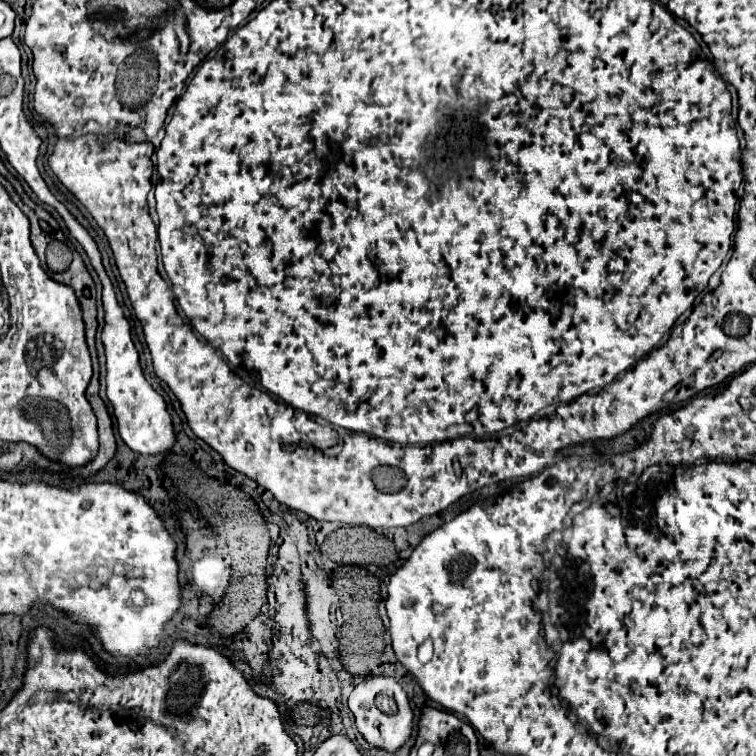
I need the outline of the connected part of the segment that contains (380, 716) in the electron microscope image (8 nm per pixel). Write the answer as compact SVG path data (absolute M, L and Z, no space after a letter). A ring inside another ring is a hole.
M377 675L377 677L367 677L365 681L361 681L359 685L355 685L353 693L349 695L349 709L351 713L355 715L355 723L357 723L357 729L359 733L375 747L379 749L385 749L389 753L397 751L411 735L411 721L413 721L413 711L409 707L409 701L407 701L407 695L405 691L401 689L401 685L393 679L393 677L385 677L385 675ZM381 689L391 689L393 695L395 695L395 701L397 701L397 713L395 715L387 715L383 711L379 711L373 703L375 695L381 691Z

